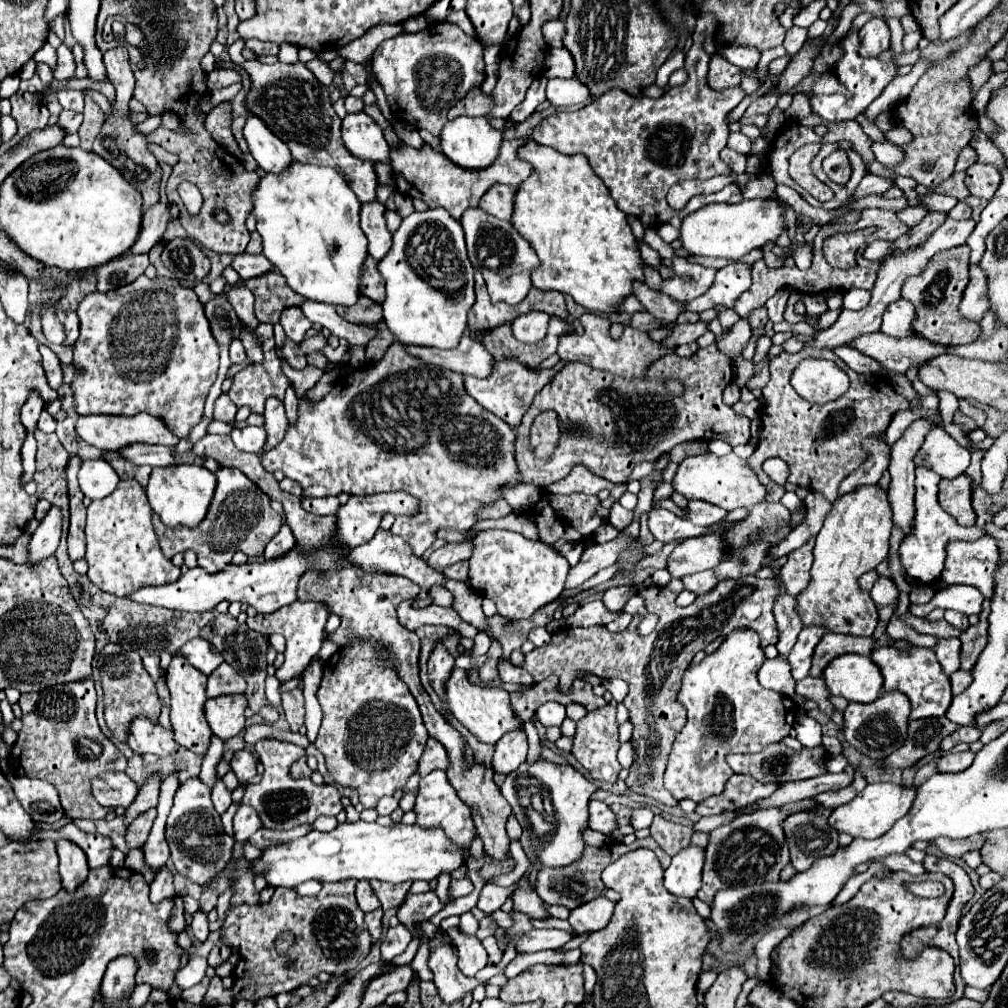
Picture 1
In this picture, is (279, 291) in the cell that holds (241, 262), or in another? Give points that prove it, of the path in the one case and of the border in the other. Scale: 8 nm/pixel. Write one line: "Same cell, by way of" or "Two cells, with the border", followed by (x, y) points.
Two cells, with the border (245, 280), (251, 279), (252, 277), (259, 277), (260, 275), (263, 275), (264, 273), (273, 270)

